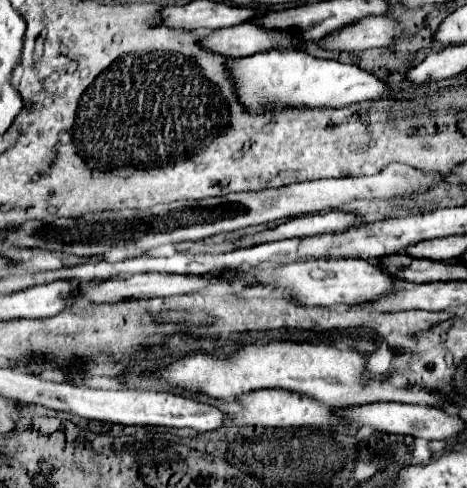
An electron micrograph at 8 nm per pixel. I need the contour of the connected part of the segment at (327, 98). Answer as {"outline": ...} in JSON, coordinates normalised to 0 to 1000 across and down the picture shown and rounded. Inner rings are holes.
{"outline":[[[625,100],[621,109],[548,109],[522,121],[493,125],[493,154],[510,182],[510,199],[540,227],[595,215],[664,215],[664,219],[741,219],[784,203],[831,203],[839,186],[831,170],[792,145],[728,125],[672,121],[651,105]]]}

